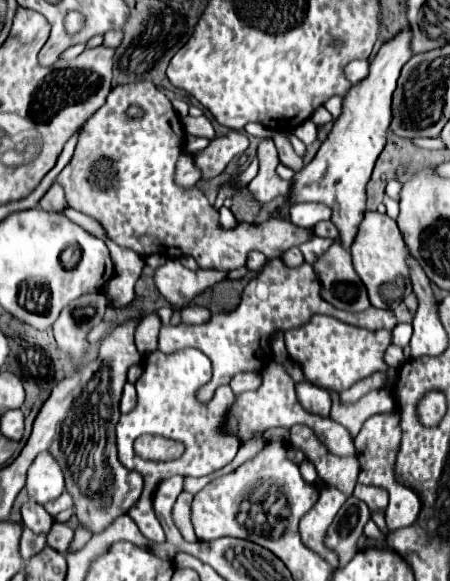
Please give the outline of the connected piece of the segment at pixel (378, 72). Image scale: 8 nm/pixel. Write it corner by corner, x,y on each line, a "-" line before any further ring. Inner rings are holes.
403,30
391,42
383,44
377,56
371,62
371,72
363,84
353,86
343,100
343,112
335,120
333,130
327,140
321,144
315,158
295,174
291,200
281,208
283,214
289,212
291,204
299,202
323,202
333,210
333,224
339,228
339,238
345,248
351,248
355,240
357,226
365,216
365,186
371,180
373,166
385,148
387,132
391,126
391,96
397,86
397,78
401,68
413,56
411,48
411,32

